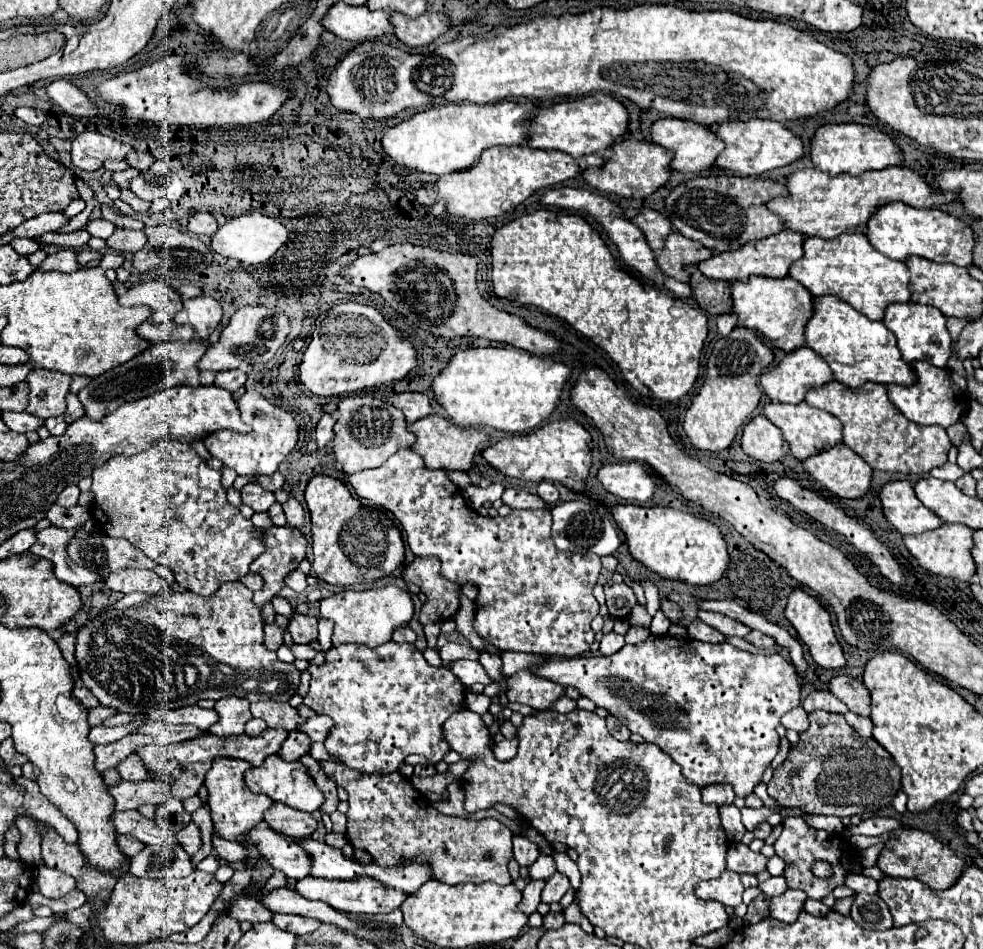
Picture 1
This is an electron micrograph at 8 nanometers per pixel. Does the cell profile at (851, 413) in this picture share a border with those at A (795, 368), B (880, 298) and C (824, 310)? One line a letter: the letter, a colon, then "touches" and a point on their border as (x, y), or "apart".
A: touches (816, 387)
B: apart
C: touches (860, 386)

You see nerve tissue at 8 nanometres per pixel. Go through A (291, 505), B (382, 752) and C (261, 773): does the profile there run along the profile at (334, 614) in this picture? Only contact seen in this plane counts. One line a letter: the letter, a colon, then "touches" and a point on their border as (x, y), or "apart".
A: apart
B: touches (362, 644)
C: apart

